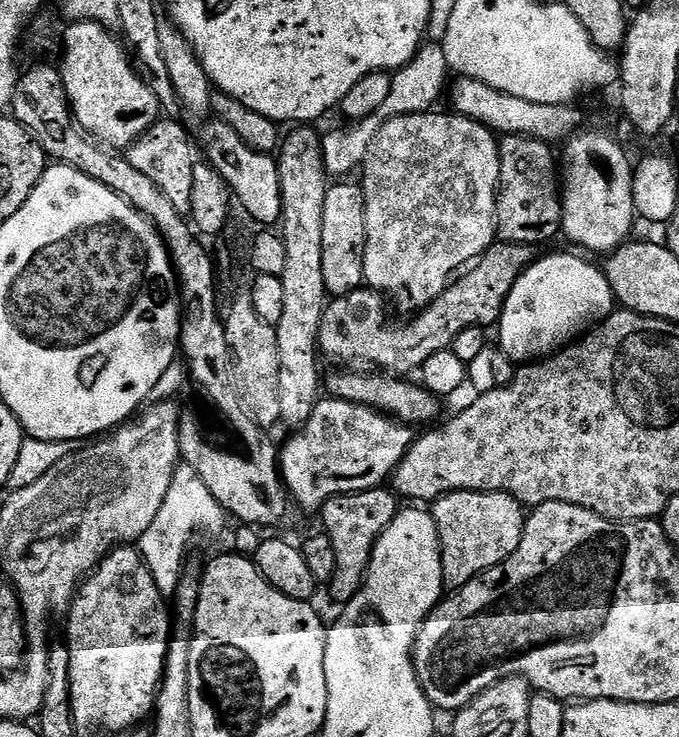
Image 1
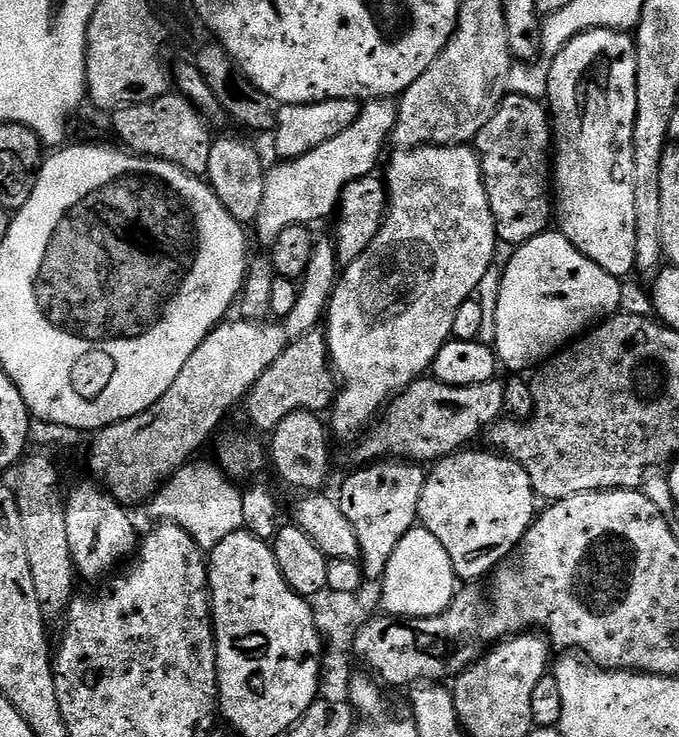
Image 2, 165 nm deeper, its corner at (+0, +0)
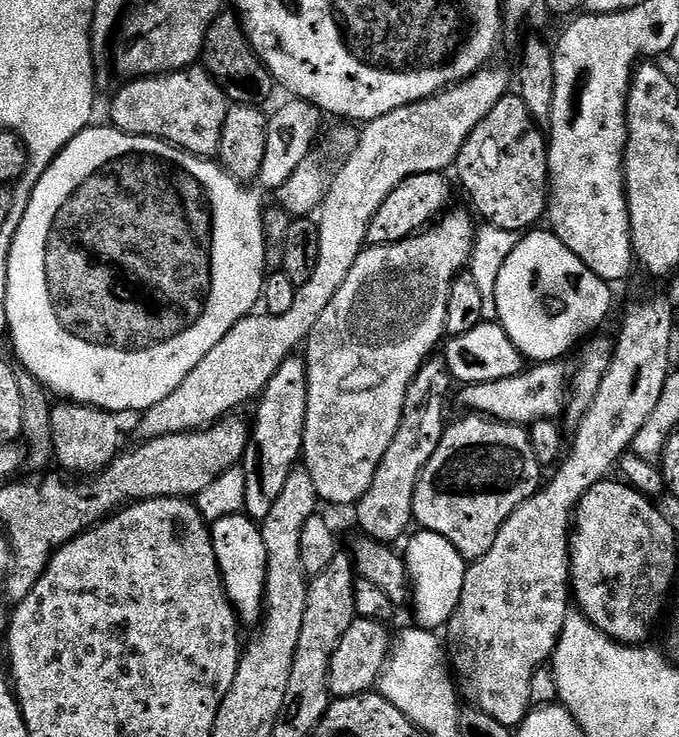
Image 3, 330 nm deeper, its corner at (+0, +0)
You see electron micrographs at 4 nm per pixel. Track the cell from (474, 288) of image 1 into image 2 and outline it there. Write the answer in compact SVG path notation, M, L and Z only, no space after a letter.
M313 330L295 337L292 343L270 362L270 366L254 382L254 386L248 391L246 405L248 404L248 416L256 428L261 428L264 434L270 434L286 418L295 412L315 412L324 414L336 401L338 380L330 367L328 359L328 341L325 333Z

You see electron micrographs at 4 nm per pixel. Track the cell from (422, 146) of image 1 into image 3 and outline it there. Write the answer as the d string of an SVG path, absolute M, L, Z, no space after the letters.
M449 211L439 222L433 223L427 230L406 238L397 244L378 246L373 244L365 247L361 252L358 262L354 262L354 270L346 274L346 282L334 294L334 302L322 310L322 318L318 318L314 330L308 335L306 341L306 359L308 362L308 405L306 406L306 430L304 431L304 450L302 453L303 467L308 469L310 478L314 480L314 490L321 501L328 504L348 504L355 506L364 497L366 490L370 490L374 474L390 446L394 442L394 434L398 434L398 426L402 422L406 390L410 382L418 374L418 370L433 355L436 347L441 347L446 336L446 302L450 302L450 286L469 267L472 248L475 245L477 225L472 225L473 217L464 212Z

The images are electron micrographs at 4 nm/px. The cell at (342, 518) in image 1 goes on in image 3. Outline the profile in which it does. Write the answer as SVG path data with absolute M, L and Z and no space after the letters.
M429 358L418 370L414 382L410 382L398 434L394 434L394 442L390 442L374 474L370 490L366 490L364 497L354 506L356 520L360 523L359 531L370 539L395 545L396 539L400 535L403 537L409 531L408 527L413 527L412 503L416 480L426 462L434 458L434 450L438 450L438 442L442 442L444 437L444 415L448 412L448 395L452 387L452 371L448 368L448 361L443 358Z

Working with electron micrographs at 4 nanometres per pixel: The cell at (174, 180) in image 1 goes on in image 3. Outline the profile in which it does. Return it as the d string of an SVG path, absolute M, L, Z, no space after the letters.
M203 66L184 68L181 72L167 72L165 76L145 76L132 78L112 100L111 127L128 136L149 136L155 140L165 140L182 152L191 152L201 158L212 158L220 151L222 126L230 107L228 95L212 80L211 74Z

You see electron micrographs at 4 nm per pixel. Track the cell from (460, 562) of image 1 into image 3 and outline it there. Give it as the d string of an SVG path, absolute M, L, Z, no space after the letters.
M468 414L465 417L465 420L460 420L457 424L449 423L445 427L442 442L438 442L438 450L434 450L434 458L430 458L430 462L426 462L426 466L420 471L414 490L412 514L415 523L420 524L419 527L423 531L442 534L442 538L446 538L446 542L450 542L450 546L454 546L454 550L458 550L458 554L462 554L465 561L471 562L482 558L486 554L486 550L490 550L490 546L494 546L494 538L498 538L498 530L502 530L506 518L510 518L510 514L514 514L514 510L518 510L518 506L522 506L522 502L530 499L541 487L540 472L542 472L542 466L534 458L534 450L530 450L527 431L521 425L503 424L501 420L490 420L487 416L475 414Z

